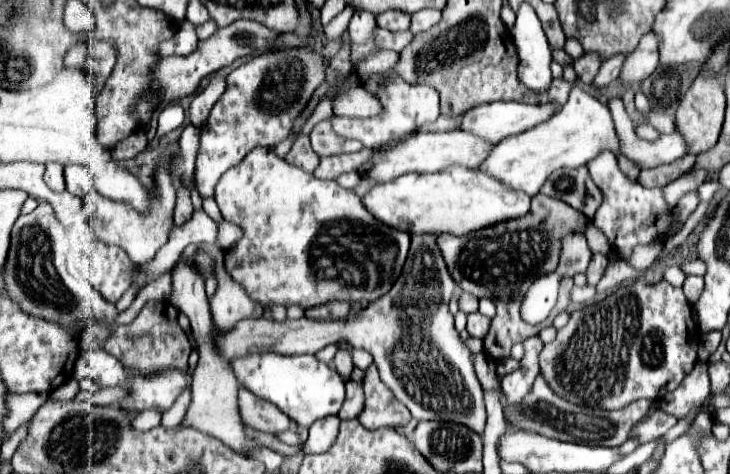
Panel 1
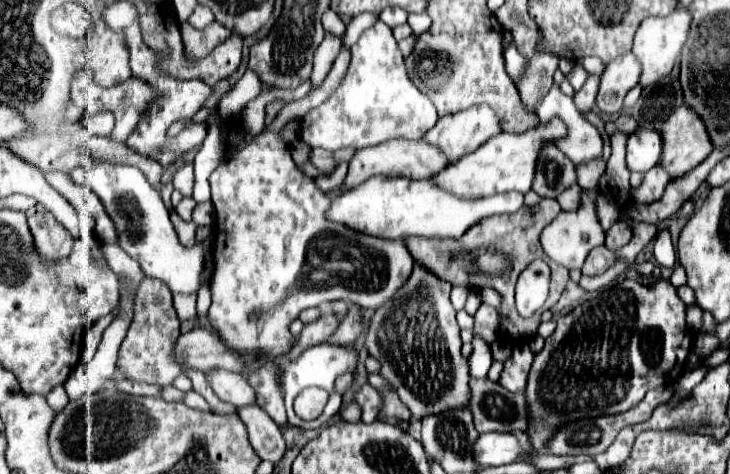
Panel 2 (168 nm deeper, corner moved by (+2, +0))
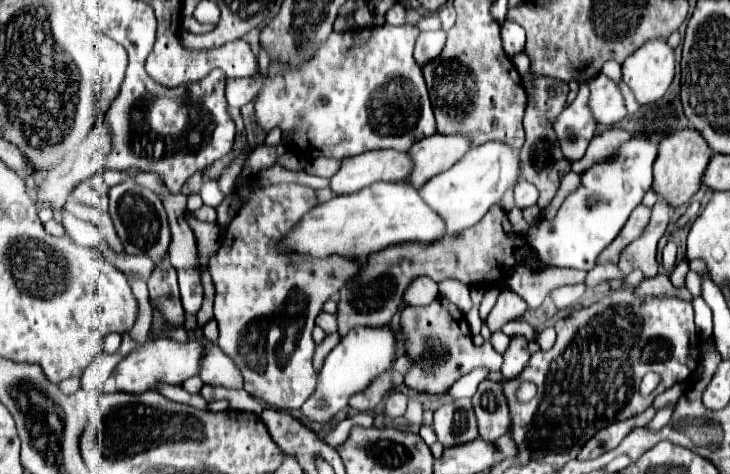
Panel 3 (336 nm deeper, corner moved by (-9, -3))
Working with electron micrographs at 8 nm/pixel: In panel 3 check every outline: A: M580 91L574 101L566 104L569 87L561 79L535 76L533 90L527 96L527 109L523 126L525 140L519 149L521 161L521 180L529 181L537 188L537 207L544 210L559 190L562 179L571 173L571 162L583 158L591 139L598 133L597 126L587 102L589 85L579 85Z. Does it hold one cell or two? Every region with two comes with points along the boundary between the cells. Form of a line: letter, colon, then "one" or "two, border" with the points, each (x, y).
A: two, border (567, 106), (555, 117), (552, 128), (559, 148), (570, 162)

